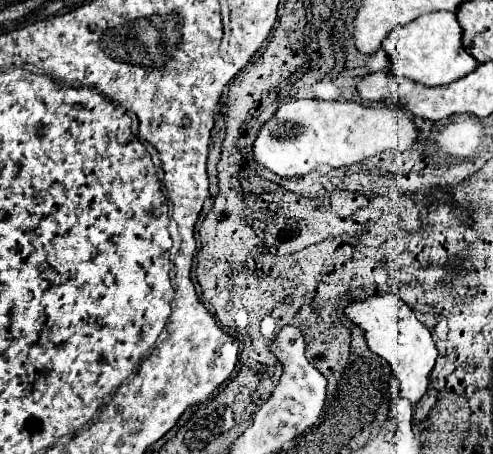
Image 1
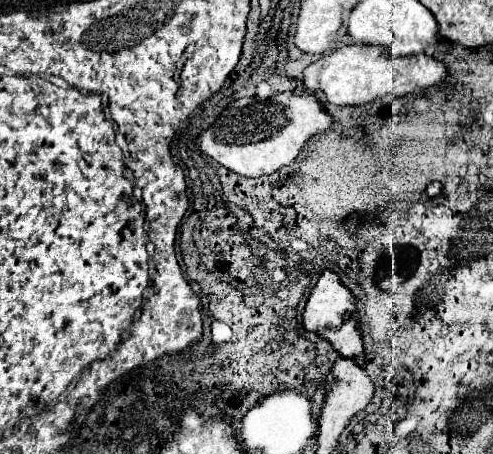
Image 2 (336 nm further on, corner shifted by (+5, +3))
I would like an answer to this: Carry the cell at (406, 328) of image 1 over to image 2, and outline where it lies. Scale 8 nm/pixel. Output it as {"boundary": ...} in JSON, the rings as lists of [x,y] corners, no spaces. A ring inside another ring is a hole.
{"boundary":[[[325,269],[319,275],[319,279],[305,303],[303,327],[305,327],[305,331],[317,333],[325,341],[329,341],[341,357],[349,357],[359,363],[359,359],[363,359],[363,341],[359,339],[359,329],[353,319],[353,311],[355,311],[355,299],[351,295],[351,291],[339,281],[339,277],[333,271]]]}

